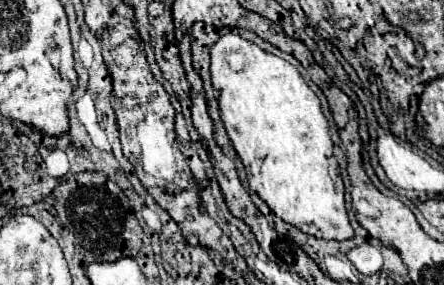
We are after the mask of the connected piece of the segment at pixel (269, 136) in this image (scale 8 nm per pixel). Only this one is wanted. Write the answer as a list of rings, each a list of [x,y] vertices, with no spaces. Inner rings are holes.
[[[227,33],[211,47],[211,79],[213,87],[219,89],[221,119],[237,155],[247,169],[251,191],[255,191],[277,217],[307,235],[337,241],[351,239],[355,231],[345,209],[345,187],[337,159],[333,155],[329,123],[321,111],[317,95],[305,83],[297,67],[273,53],[263,51],[259,45],[239,37],[237,33]],[[231,53],[243,57],[243,65],[239,65],[237,69],[233,69],[229,63]]]

